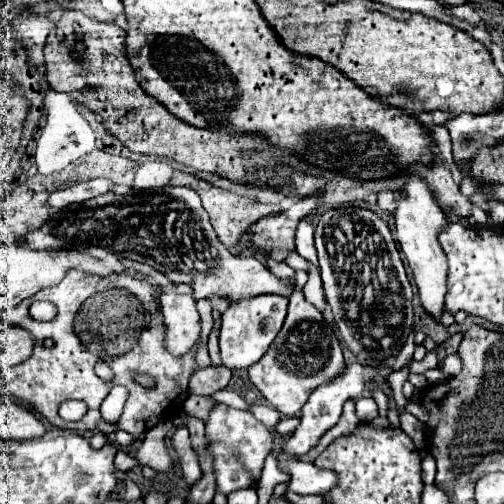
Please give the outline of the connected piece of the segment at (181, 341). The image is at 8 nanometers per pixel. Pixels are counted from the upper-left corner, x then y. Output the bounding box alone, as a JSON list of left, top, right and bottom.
[160,294,200,356]

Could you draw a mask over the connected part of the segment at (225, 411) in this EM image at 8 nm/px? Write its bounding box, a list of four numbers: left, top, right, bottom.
[206,402,274,496]

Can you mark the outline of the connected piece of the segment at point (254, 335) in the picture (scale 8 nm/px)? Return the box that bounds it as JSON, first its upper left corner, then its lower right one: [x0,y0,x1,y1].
[220,296,288,370]

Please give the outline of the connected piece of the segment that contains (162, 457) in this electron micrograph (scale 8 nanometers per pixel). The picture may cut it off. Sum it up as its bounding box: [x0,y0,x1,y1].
[136,422,172,472]

